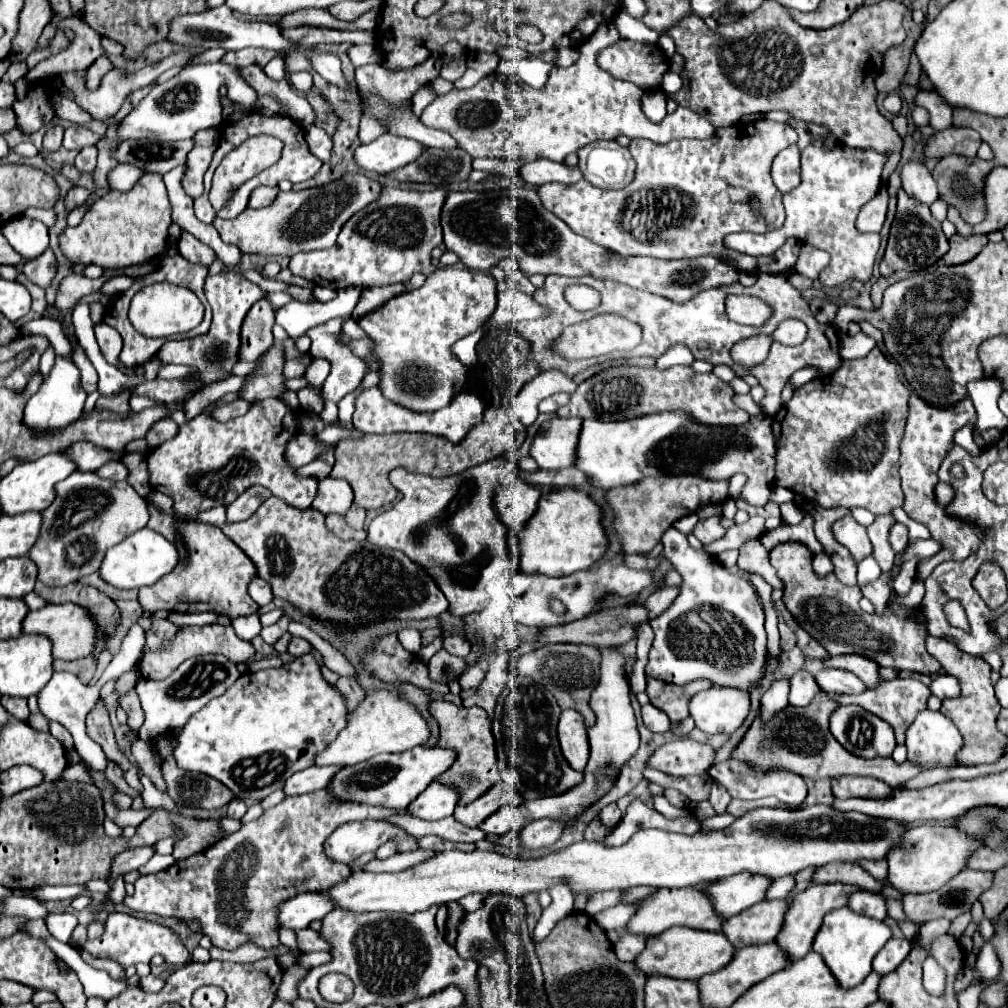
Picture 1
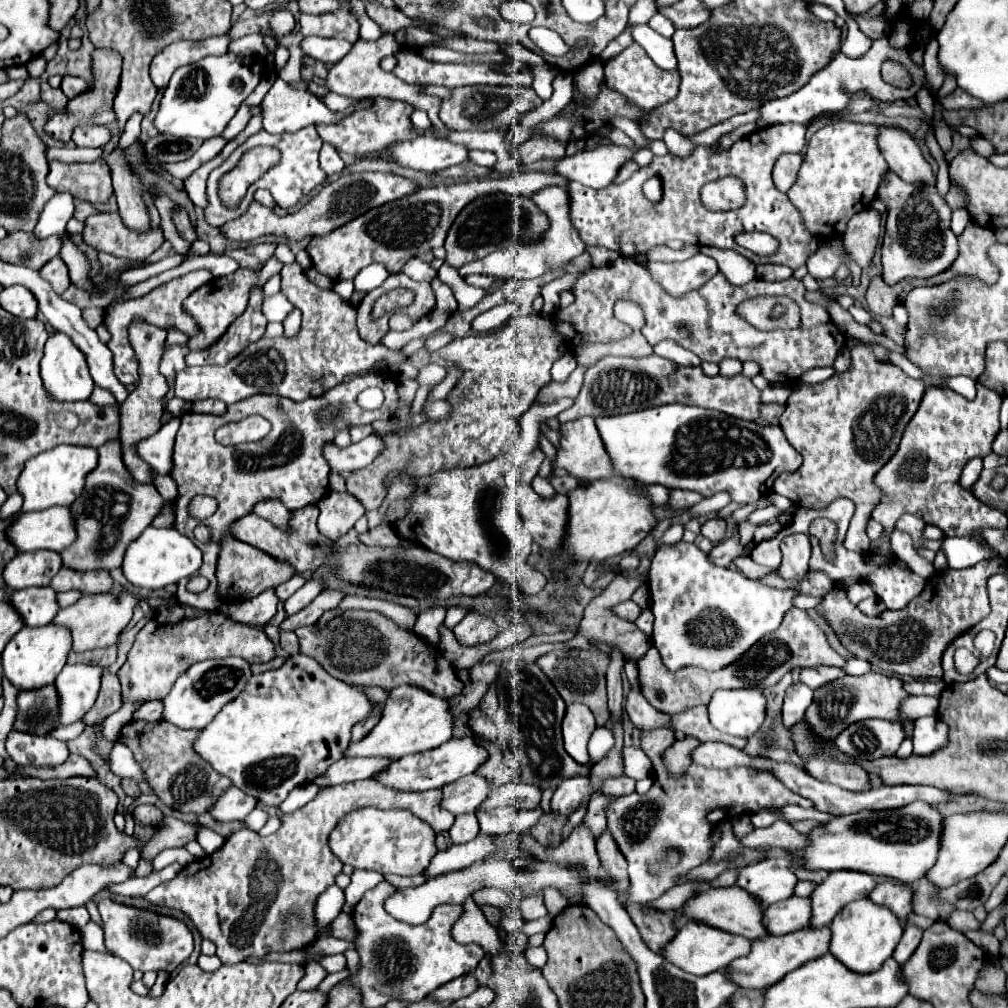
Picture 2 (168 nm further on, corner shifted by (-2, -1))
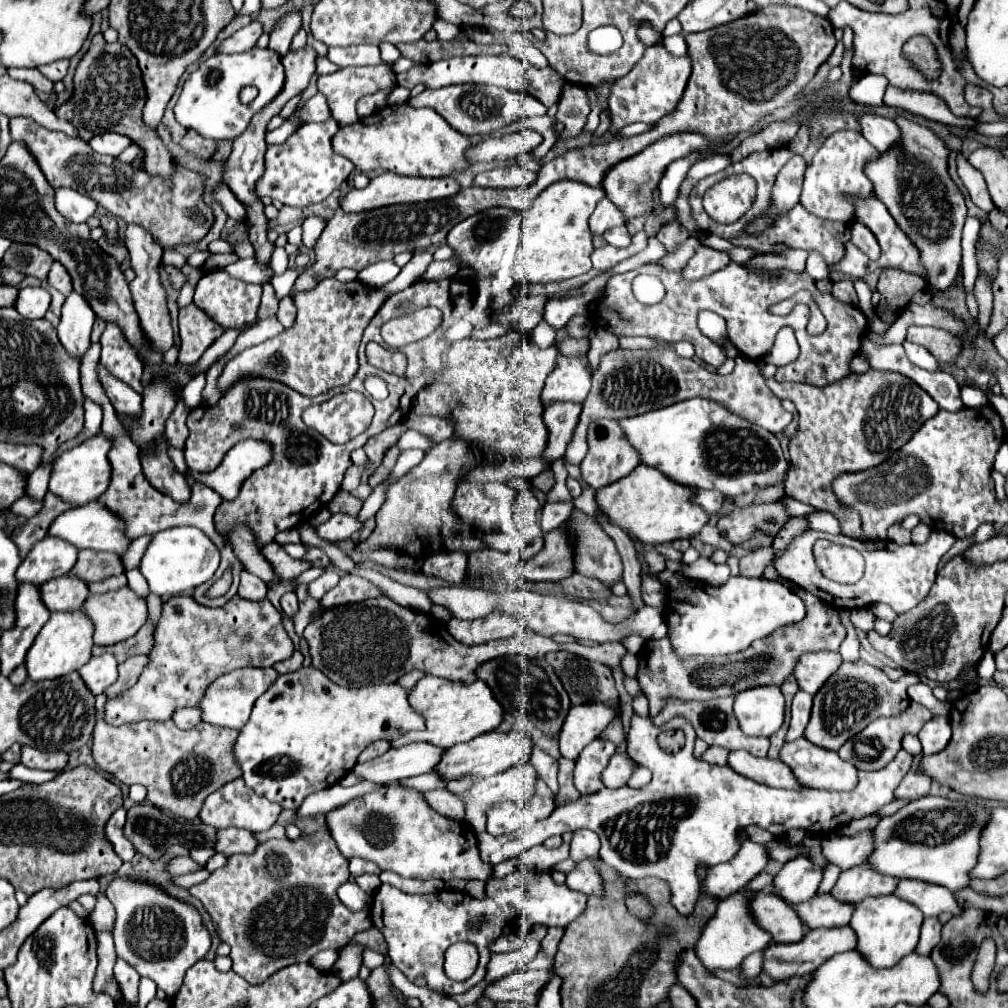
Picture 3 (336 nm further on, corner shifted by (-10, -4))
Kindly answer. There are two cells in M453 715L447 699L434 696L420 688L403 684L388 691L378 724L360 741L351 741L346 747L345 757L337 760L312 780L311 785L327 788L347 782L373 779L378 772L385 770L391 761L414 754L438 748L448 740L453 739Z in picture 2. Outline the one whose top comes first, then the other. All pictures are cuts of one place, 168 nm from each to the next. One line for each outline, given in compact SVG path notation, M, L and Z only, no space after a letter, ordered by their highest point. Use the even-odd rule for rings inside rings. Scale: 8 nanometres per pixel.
M403 684L388 691L378 724L360 741L351 741L345 757L382 757L394 761L398 758L438 748L453 739L453 715L447 699L434 696L420 688Z
M343 757L337 760L322 773L312 780L311 785L327 788L347 782L356 782L364 779L373 779L378 772L385 770L391 760L382 757Z

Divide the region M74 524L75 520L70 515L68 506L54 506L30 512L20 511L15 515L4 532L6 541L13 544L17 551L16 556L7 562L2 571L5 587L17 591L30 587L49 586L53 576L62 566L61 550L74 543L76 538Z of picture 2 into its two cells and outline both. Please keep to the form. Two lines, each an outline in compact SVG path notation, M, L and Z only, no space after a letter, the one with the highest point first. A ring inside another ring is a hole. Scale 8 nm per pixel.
M54 506L30 512L20 511L11 519L4 536L6 541L13 544L17 553L36 552L38 550L51 550L60 553L61 550L74 543L76 538L74 524L75 520L70 515L68 506Z
M51 550L16 553L2 571L5 587L11 591L49 586L62 566L60 553Z

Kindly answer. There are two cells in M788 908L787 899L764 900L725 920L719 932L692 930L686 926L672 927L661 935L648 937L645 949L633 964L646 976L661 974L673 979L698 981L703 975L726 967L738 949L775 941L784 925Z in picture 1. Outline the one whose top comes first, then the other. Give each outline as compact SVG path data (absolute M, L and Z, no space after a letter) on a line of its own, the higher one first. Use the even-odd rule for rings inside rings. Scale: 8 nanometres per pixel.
M787 899L764 900L725 920L721 931L737 950L775 941L784 925L788 908Z
M676 926L664 931L661 935L648 937L645 949L633 961L645 975L661 974L673 979L698 981L703 975L720 971L734 957L734 945L719 932L692 930L691 927Z

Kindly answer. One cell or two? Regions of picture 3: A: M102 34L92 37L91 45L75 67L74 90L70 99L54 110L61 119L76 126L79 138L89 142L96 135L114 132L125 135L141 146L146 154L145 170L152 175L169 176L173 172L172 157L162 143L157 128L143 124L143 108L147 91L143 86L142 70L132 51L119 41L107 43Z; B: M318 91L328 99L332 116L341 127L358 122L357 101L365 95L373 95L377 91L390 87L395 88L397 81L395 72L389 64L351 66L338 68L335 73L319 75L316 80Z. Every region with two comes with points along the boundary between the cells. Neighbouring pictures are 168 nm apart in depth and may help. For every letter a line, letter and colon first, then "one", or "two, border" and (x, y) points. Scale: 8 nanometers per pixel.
A: one
B: one

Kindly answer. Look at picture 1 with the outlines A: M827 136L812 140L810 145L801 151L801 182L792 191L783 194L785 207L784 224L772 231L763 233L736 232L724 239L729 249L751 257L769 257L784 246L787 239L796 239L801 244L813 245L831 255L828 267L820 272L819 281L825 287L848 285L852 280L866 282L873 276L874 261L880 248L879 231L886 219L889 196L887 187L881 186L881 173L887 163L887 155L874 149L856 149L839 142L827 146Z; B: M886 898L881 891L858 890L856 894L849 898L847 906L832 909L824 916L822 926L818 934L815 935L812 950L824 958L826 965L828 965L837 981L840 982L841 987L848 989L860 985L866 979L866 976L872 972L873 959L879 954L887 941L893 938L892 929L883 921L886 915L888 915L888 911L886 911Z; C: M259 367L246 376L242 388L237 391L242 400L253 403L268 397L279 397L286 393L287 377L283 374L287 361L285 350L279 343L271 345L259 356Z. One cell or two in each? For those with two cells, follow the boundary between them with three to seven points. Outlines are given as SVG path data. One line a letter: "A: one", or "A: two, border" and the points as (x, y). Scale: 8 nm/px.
A: two, border (881, 186), (873, 197), (859, 210), (854, 223), (855, 228), (860, 233), (878, 233)
B: two, border (846, 906), (864, 914), (882, 920)
C: one

